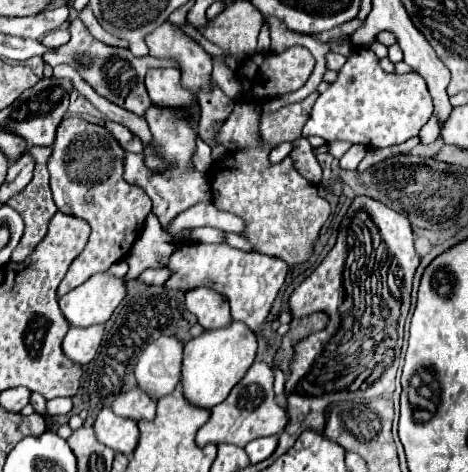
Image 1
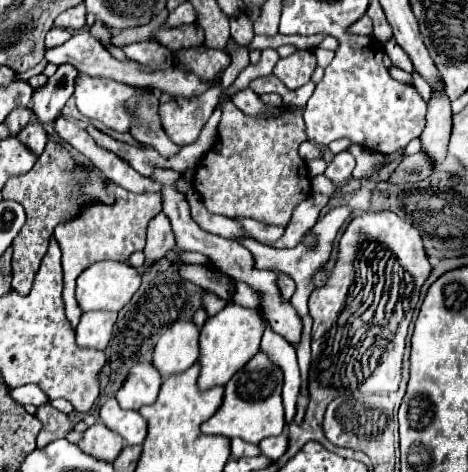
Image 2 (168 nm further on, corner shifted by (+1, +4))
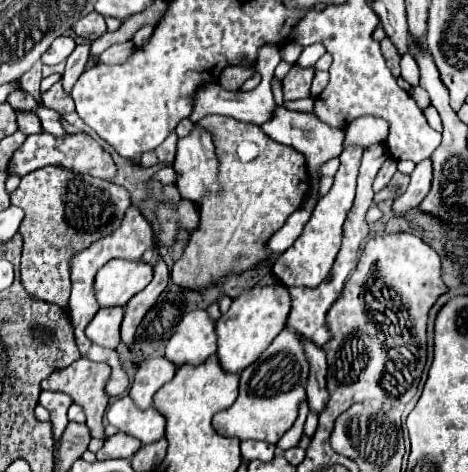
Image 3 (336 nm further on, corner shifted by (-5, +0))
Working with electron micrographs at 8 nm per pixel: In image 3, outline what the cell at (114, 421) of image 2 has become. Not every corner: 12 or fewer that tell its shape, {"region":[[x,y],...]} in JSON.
{"region":[[129,396],[109,406],[107,420],[151,444],[165,436],[165,416],[139,410]]}

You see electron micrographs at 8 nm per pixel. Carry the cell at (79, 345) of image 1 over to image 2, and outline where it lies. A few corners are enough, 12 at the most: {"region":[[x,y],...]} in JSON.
{"region":[[83,314],[77,346],[105,350],[117,314]]}

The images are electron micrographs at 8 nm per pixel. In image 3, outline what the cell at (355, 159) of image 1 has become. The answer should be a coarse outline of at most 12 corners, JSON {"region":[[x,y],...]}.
{"region":[[361,146],[339,156],[335,184],[301,238],[271,266],[285,286],[319,286],[353,206]]}

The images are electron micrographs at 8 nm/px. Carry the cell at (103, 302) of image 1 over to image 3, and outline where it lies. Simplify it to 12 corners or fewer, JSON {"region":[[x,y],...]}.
{"region":[[111,260],[95,278],[101,306],[125,306],[153,280],[143,260]]}

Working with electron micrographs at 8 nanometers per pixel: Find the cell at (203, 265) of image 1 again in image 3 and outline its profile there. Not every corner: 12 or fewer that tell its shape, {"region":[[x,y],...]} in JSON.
{"region":[[303,402],[295,424],[275,444],[279,452],[295,448],[303,436],[307,402]]}

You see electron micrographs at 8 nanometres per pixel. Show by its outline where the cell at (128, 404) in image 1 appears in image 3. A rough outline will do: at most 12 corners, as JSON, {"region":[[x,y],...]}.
{"region":[[167,358],[145,360],[129,396],[139,408],[153,404],[153,394],[167,384],[177,366]]}

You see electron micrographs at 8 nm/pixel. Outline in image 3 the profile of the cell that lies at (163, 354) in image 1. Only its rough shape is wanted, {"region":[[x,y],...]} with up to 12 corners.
{"region":[[207,310],[181,318],[165,358],[201,364],[217,352]]}

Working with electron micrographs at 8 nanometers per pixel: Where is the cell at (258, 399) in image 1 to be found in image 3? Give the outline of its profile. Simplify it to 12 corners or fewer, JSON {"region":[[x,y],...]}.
{"region":[[283,330],[241,374],[221,436],[275,444],[307,400],[303,340]]}

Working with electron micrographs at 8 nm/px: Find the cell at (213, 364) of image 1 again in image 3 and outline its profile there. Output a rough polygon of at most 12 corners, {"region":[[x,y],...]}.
{"region":[[289,288],[243,290],[217,320],[217,356],[239,374],[285,328]]}

